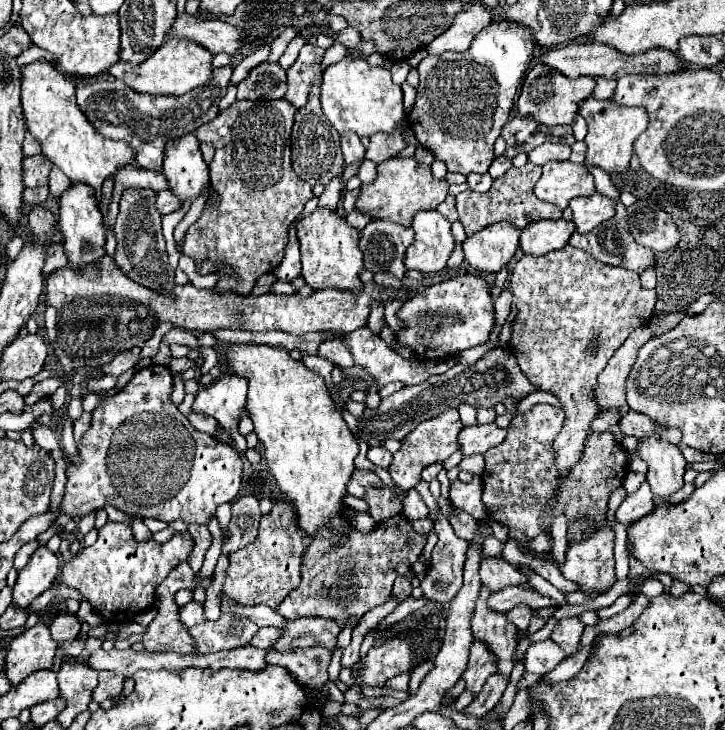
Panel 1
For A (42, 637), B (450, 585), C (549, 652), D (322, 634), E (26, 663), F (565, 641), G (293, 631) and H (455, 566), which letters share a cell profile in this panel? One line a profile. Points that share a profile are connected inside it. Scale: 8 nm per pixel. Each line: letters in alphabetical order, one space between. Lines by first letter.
A E
B H
C
D G
F

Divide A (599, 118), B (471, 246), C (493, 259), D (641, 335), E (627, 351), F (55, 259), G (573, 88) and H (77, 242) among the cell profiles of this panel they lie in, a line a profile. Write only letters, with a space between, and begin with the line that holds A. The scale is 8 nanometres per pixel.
A
B C
D E
F
G
H

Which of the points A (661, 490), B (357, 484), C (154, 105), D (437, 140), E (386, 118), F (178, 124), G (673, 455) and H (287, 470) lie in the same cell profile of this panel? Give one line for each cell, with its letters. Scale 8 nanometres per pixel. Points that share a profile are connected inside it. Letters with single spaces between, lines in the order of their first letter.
A G
B
C F
D
E
H

